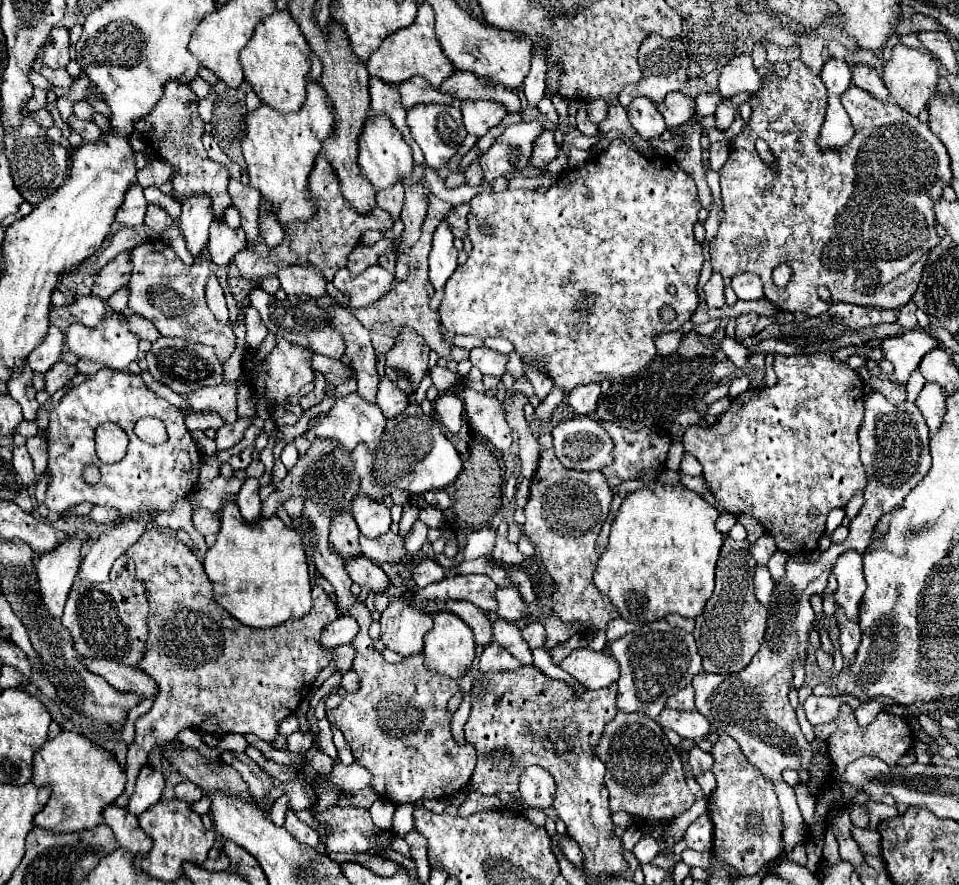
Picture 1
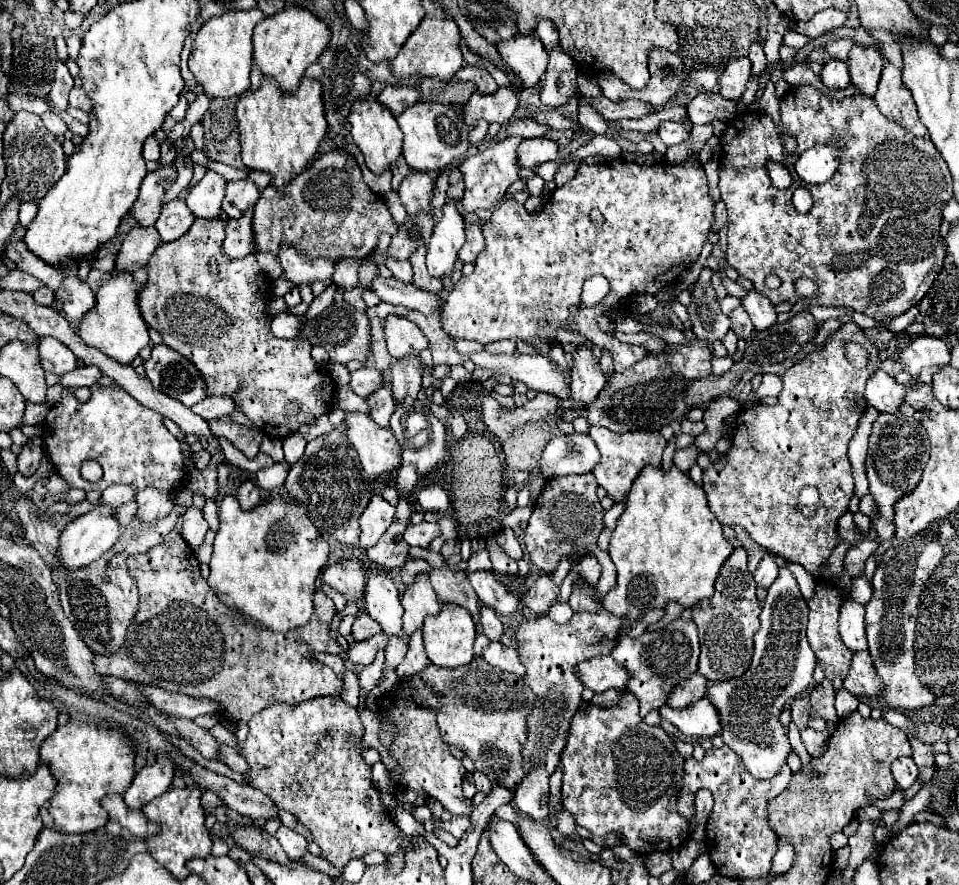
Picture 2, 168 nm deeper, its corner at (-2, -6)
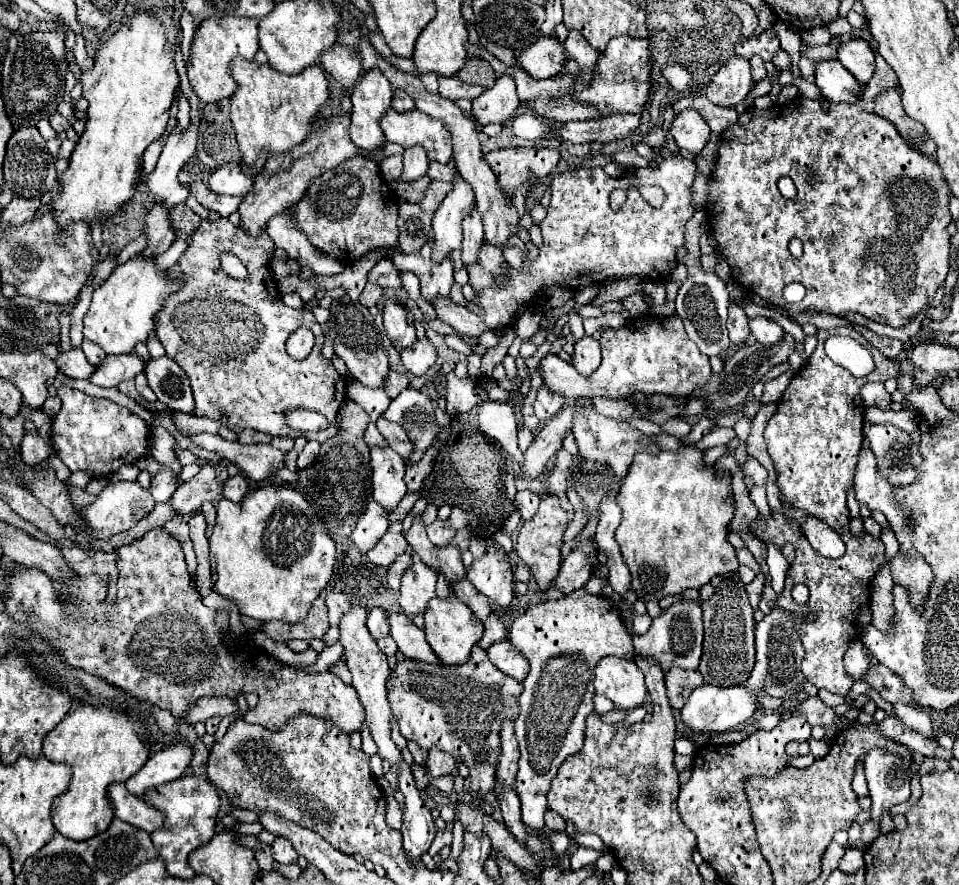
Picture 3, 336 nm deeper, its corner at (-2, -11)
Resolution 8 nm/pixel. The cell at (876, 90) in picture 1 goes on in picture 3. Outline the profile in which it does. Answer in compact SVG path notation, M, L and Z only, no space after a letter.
M853 38L837 48L837 58L841 64L861 82L867 84L875 70L875 56L869 48L869 42L863 38Z

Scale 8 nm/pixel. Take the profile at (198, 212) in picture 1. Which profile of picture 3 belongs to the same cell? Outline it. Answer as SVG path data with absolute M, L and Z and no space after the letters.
M229 162L209 176L207 186L211 186L211 192L215 192L215 194L245 196L253 188L253 182L255 182L255 178L245 176L241 162Z

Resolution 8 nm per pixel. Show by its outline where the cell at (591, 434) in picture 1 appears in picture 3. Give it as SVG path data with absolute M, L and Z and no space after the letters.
M561 450L557 456L555 456L555 468L549 472L549 478L547 478L547 486L549 486L549 492L559 496L561 507L566 511L568 521L571 523L574 519L575 511L566 496L567 492L567 480L571 476L571 464L573 464L573 456L565 450Z

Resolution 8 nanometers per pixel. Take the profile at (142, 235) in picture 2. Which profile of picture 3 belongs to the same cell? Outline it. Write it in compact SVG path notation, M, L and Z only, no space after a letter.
M163 202L155 204L153 210L147 214L145 236L149 238L149 244L141 254L147 254L147 256L163 254L169 248L169 244L175 240L175 228L169 216L169 208Z

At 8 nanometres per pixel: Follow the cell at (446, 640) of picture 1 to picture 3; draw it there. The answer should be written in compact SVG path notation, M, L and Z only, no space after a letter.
M449 594L447 598L431 598L425 610L425 634L429 646L435 650L439 660L443 664L463 664L469 660L471 648L481 640L483 636L483 622L477 620L473 610L463 604L455 594Z

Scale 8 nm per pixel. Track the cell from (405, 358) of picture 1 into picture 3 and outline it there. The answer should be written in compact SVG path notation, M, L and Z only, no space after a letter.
M385 300L383 302L383 320L385 320L385 332L397 350L407 348L415 342L413 318L405 310L403 304L399 304L397 300Z

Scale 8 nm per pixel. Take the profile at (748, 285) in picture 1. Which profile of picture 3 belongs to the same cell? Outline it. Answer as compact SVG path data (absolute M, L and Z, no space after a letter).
M753 318L753 320L749 320L749 326L751 326L751 334L757 338L757 342L765 344L765 346L777 346L785 334L783 328L771 318Z

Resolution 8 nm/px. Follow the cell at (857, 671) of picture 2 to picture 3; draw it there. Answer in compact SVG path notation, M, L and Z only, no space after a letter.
M879 664L879 666L871 666L869 674L867 674L867 682L891 704L909 704L909 706L919 706L913 700L913 692L911 688L907 688L907 684L895 676L895 672L891 672L887 666Z

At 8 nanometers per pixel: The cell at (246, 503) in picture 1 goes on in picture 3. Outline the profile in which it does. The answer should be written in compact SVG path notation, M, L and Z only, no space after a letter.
M235 474L235 476L229 476L223 482L223 492L221 494L227 500L239 502L247 492L249 492L249 482L243 478L243 474Z

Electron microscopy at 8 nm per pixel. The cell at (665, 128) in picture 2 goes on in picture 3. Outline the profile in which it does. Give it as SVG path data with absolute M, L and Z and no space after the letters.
M695 108L681 110L675 116L673 128L671 128L671 134L673 134L677 146L687 150L687 152L691 152L691 154L701 152L701 148L709 140L709 132L711 130L709 130L705 118Z

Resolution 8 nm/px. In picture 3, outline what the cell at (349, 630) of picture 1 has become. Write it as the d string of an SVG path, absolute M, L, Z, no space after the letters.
M373 608L367 616L367 628L371 632L371 636L375 640L383 638L389 634L389 622L387 622L387 614L383 608Z

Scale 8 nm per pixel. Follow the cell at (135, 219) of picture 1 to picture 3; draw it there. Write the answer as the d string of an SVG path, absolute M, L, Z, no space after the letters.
M191 122L187 128L181 128L177 124L165 138L165 146L161 150L155 170L147 174L149 192L167 206L185 202L189 196L187 186L177 182L177 174L185 166L185 162L195 154L197 132L199 132L199 122L195 124Z

